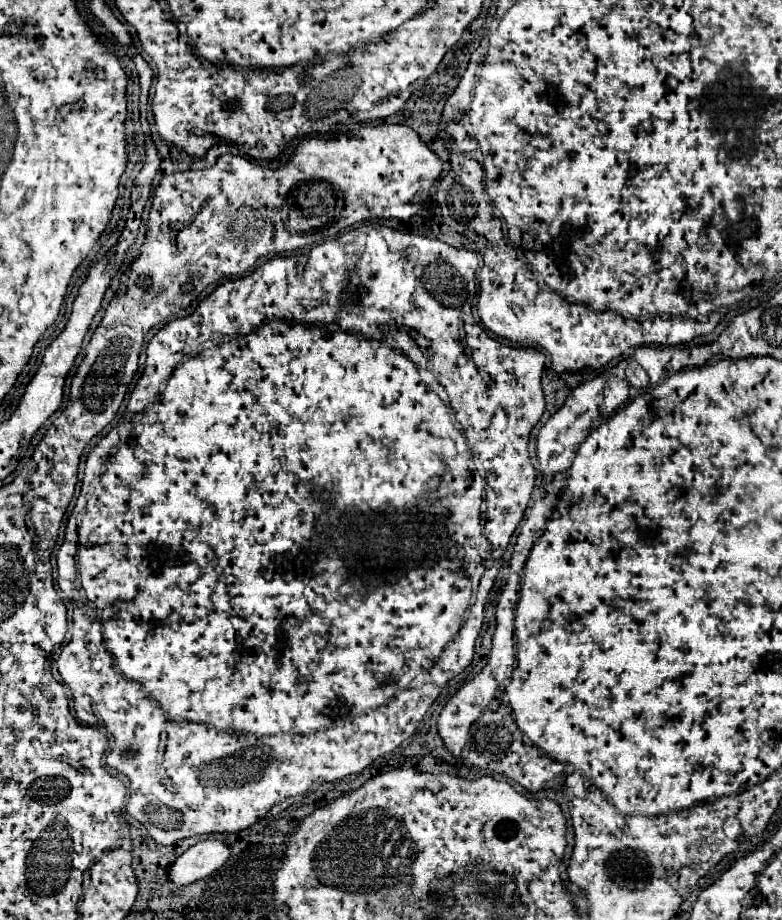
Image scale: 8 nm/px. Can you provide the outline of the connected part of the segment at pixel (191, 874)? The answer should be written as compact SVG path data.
M207 838L191 846L185 854L181 854L173 866L169 868L169 878L175 884L191 884L199 878L209 876L211 872L219 870L231 858L231 846L217 840Z

